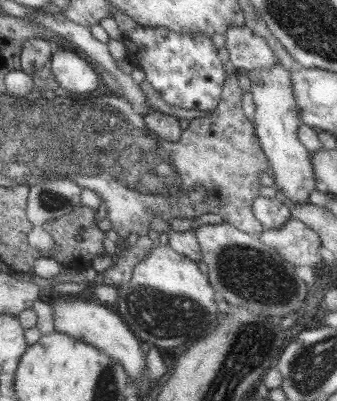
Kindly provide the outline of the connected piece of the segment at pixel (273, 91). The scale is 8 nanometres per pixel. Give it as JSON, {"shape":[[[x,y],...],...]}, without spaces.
{"shape":[[[276,63],[272,68],[250,71],[245,75],[250,79],[249,92],[255,105],[255,135],[268,160],[268,172],[273,177],[273,187],[277,188],[289,203],[306,203],[308,195],[315,189],[316,179],[311,162],[306,158],[309,151],[297,138],[301,119],[296,109],[290,72]]]}

